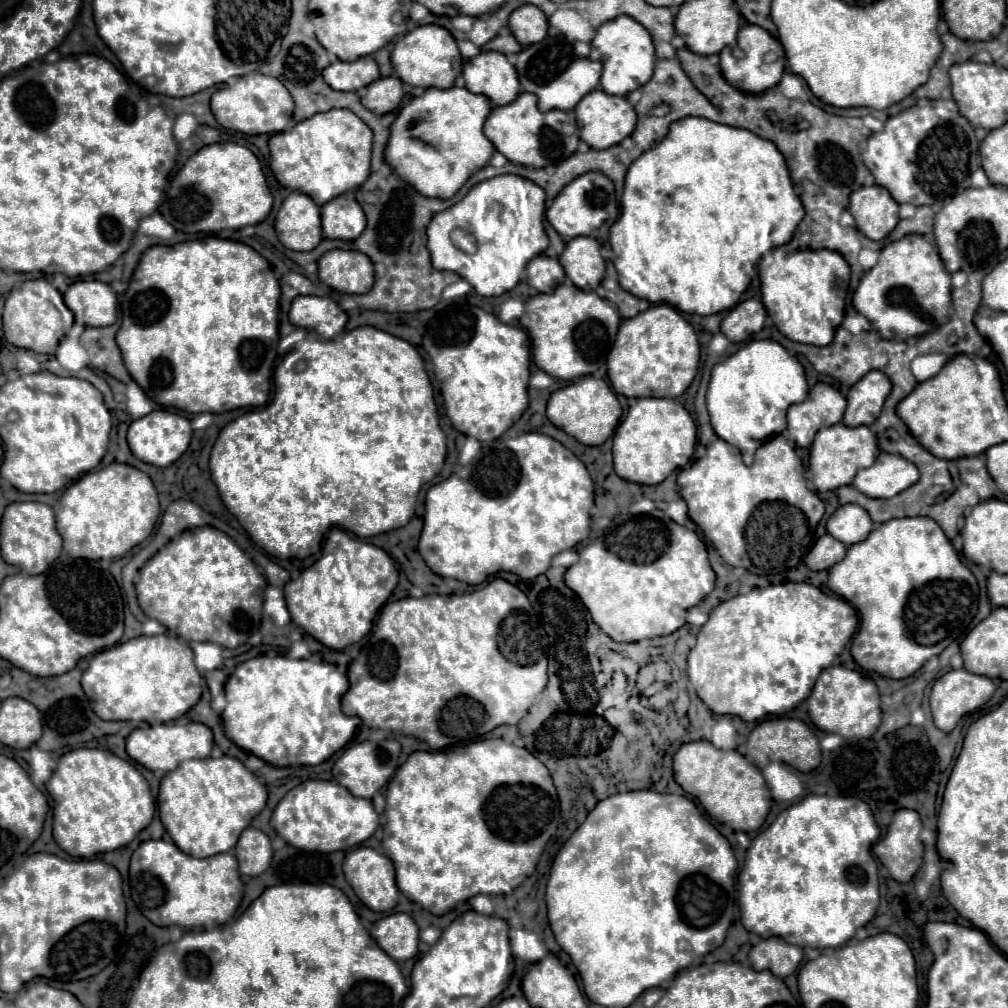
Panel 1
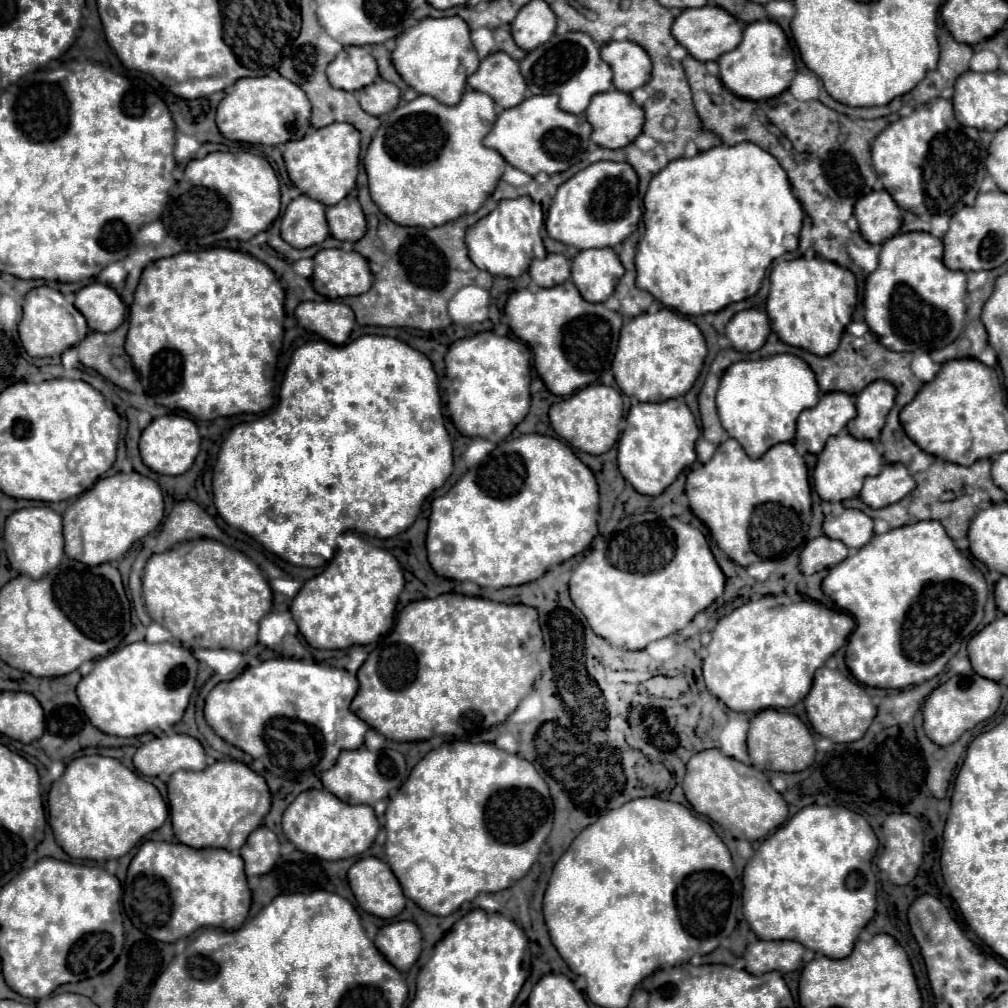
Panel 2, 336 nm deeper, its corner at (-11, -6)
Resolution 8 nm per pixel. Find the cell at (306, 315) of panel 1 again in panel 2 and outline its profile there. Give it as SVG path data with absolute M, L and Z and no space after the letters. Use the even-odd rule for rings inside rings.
M303 301L295 309L295 317L303 329L335 345L343 345L355 325L351 307L335 301Z

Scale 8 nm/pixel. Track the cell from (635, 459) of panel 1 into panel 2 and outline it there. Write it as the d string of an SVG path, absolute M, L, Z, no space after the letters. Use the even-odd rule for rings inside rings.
M669 399L663 403L637 403L629 409L625 429L619 439L619 471L637 493L657 497L661 495L679 473L697 461L695 441L699 427L693 413L683 399Z

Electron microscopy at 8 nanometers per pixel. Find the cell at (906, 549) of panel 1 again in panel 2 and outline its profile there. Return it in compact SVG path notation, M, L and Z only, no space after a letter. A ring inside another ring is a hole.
M919 521L915 525L905 525L905 527L897 527L891 529L883 535L875 535L865 547L861 547L855 555L847 557L843 563L839 563L839 567L831 567L829 575L823 579L823 591L847 613L851 613L855 617L855 631L849 637L849 645L847 645L847 667L851 669L853 677L869 687L881 687L881 689L905 689L909 685L917 685L923 683L935 675L939 675L943 671L943 667L947 665L947 661L959 651L961 643L965 637L971 637L977 629L977 625L983 619L983 607L987 601L987 585L985 579L981 575L979 569L973 567L973 563L955 547L953 539L945 533L943 525L939 521Z

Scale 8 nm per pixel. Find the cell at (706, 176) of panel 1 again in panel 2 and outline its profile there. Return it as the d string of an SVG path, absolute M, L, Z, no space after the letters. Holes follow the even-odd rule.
M737 143L737 145L717 145L711 147L707 151L697 153L695 157L687 159L675 159L669 161L667 167L663 171L659 171L657 175L653 175L653 179L649 181L649 189L643 199L643 225L647 227L643 233L643 239L637 245L637 255L635 255L635 269L637 269L637 287L649 291L657 301L661 301L665 307L675 309L683 315L703 315L703 313L717 313L723 307L727 307L729 303L735 301L743 301L747 297L753 297L759 287L763 277L769 271L769 265L773 263L773 259L781 257L787 251L795 251L797 249L797 241L799 241L799 231L801 231L801 221L803 221L803 207L801 203L795 199L787 173L785 169L775 161L775 157L771 157L767 151L763 151L761 147L757 147L755 143Z

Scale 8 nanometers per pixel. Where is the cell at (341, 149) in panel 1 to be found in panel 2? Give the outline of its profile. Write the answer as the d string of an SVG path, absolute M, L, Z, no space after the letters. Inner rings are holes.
M331 123L323 129L315 129L299 141L289 141L285 145L283 157L287 165L289 179L303 195L317 199L323 205L335 205L355 187L359 173L359 141L361 133L349 123Z

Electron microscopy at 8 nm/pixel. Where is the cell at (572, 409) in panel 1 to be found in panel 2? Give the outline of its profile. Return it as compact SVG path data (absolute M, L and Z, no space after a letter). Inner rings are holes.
M595 383L579 389L575 395L555 403L549 409L549 421L555 433L565 439L569 445L573 445L579 451L601 455L607 453L621 433L621 421L623 421L623 399L617 389Z

